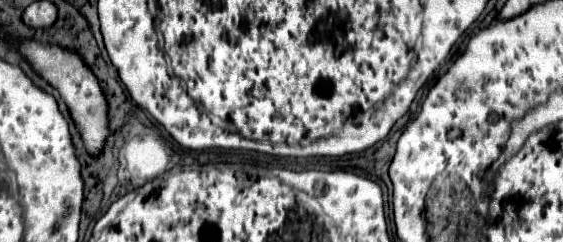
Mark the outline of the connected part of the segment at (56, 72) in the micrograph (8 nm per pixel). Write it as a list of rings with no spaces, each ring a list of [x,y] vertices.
[[[23,41],[19,45],[19,51],[29,59],[29,63],[35,67],[35,71],[39,75],[43,75],[47,79],[47,83],[53,85],[61,93],[63,101],[67,103],[67,107],[71,111],[73,121],[77,123],[77,127],[83,135],[87,151],[91,155],[97,155],[109,135],[109,129],[107,129],[107,101],[105,101],[105,95],[103,95],[95,75],[91,73],[91,69],[81,61],[81,57],[77,53],[61,49],[57,45]]]

